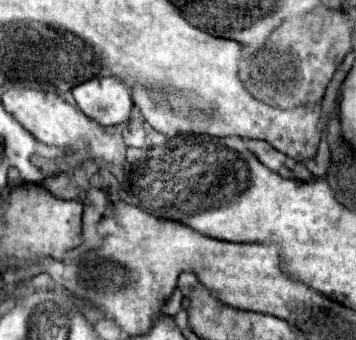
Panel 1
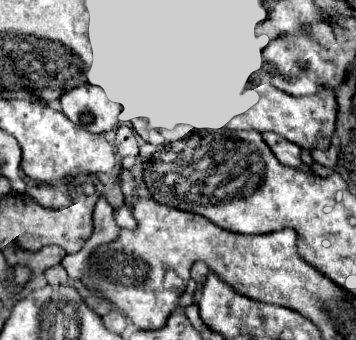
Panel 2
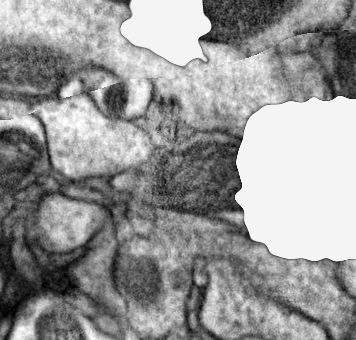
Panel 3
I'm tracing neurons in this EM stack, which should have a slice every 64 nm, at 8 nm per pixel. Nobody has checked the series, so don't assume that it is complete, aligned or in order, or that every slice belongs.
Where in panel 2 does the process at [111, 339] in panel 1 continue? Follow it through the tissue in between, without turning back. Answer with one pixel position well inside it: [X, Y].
[115, 322]

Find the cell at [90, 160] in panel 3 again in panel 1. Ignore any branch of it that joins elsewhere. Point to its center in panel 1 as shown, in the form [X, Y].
[45, 115]

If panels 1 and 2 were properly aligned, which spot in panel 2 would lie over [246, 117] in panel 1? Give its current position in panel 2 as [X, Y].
[258, 109]

